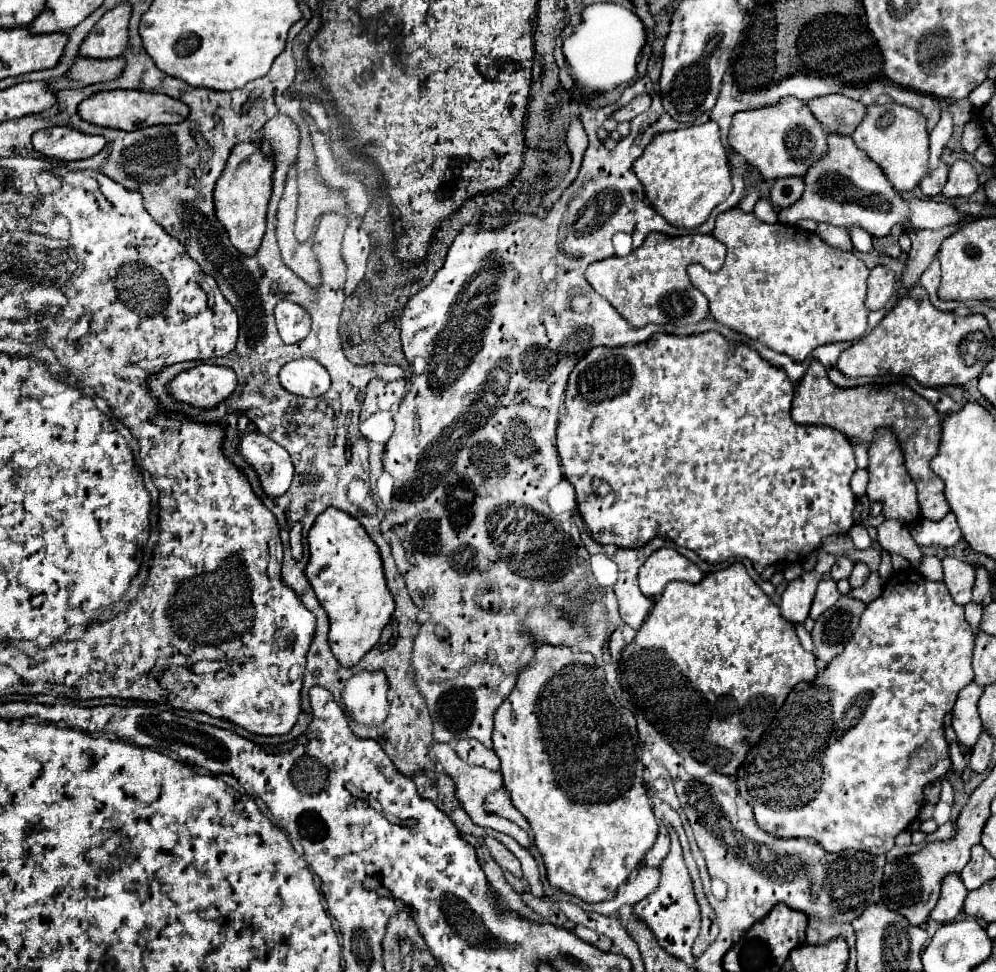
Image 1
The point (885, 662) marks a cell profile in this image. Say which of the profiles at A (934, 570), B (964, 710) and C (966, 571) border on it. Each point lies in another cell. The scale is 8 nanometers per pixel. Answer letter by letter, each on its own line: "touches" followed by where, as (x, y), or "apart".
A: touches (923, 576)
B: touches (958, 693)
C: touches (951, 595)

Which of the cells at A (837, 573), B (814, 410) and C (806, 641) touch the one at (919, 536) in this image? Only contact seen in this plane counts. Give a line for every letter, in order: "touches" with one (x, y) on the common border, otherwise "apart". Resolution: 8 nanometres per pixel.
A: apart
B: touches (936, 520)
C: apart

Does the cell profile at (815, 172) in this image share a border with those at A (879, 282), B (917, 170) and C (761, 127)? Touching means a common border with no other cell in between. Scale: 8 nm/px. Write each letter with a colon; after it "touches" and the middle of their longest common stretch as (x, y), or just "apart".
A: apart
B: touches (876, 164)
C: touches (820, 157)

